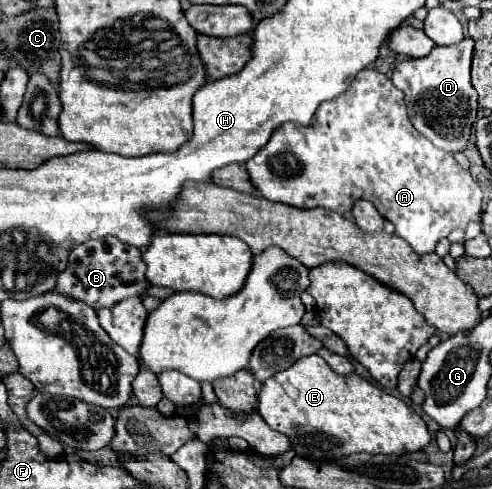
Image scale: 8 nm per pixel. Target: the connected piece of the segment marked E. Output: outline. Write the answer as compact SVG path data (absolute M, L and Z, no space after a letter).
M318 356L300 358L288 370L274 374L272 378L264 380L258 392L258 406L256 410L264 418L264 422L286 434L294 442L294 450L304 458L338 458L352 452L368 452L368 454L396 454L402 456L406 452L422 450L430 442L430 432L426 422L400 398L388 394L386 390L378 388L376 384L368 382L364 376L352 374L336 374L330 366Z

